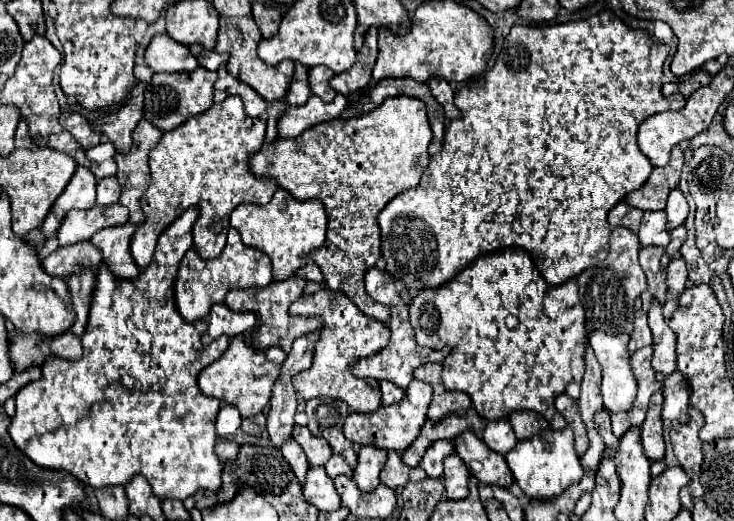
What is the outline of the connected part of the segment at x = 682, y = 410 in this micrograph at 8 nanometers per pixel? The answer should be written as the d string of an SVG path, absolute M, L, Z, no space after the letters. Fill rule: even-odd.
M672 372L668 376L658 378L664 388L664 406L662 420L678 420L680 424L688 422L688 382L684 374Z

